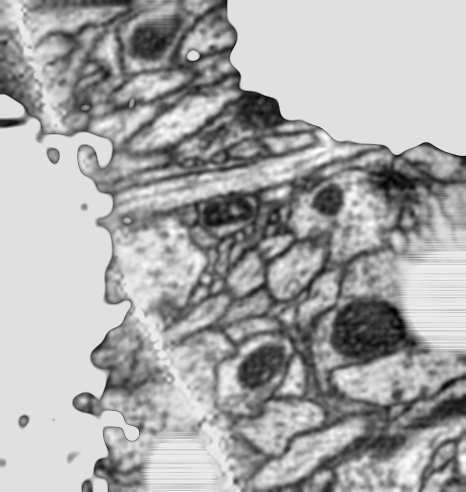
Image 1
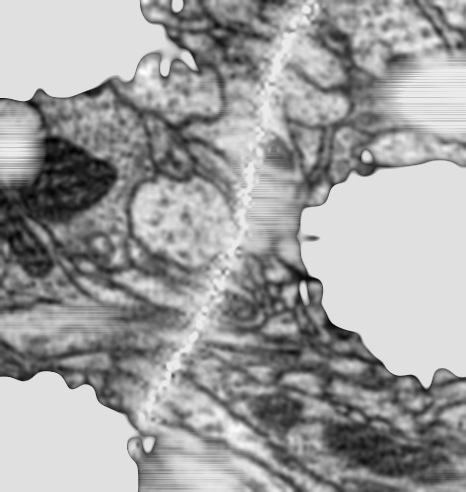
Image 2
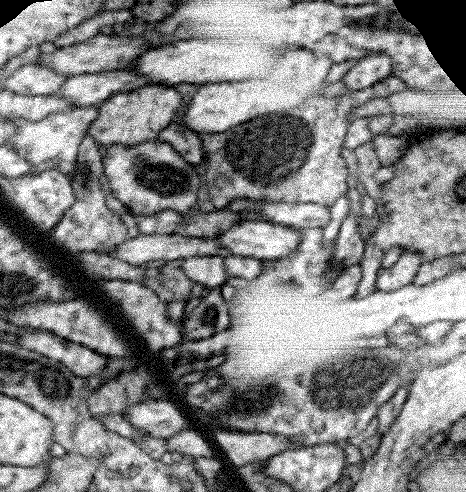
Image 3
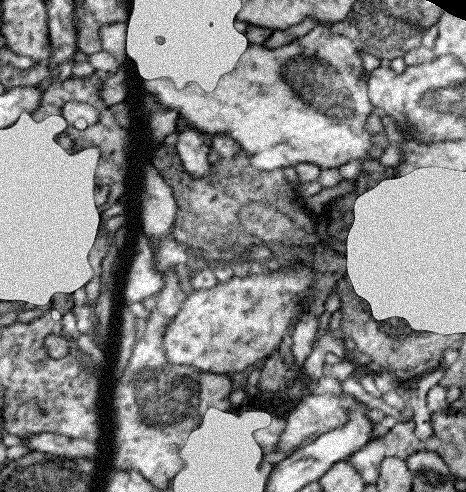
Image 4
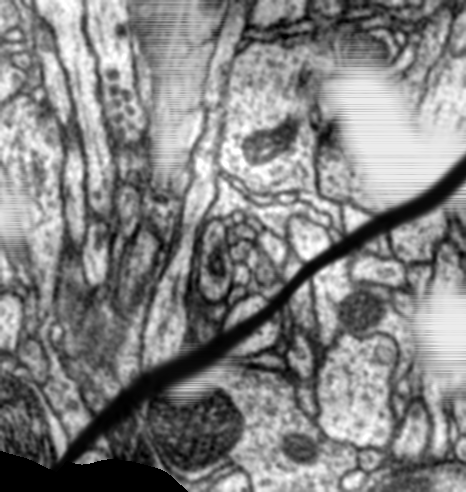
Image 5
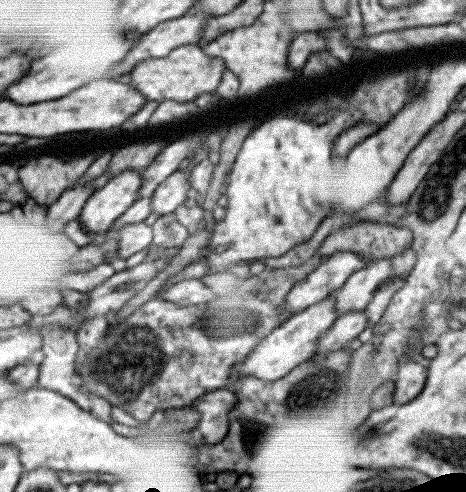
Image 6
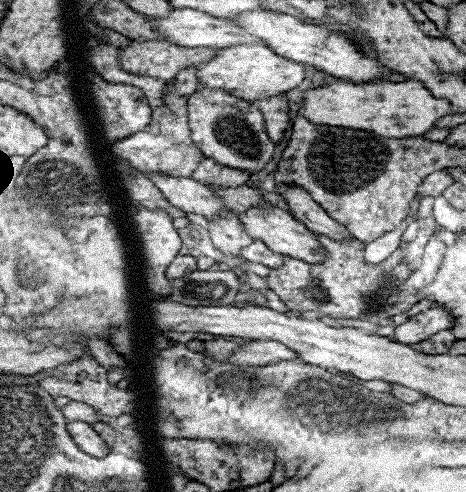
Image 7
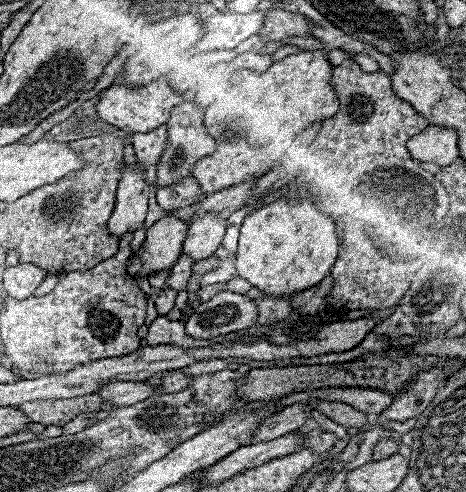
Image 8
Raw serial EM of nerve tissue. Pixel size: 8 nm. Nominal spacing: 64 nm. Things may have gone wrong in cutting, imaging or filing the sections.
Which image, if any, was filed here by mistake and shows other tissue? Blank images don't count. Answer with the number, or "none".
4

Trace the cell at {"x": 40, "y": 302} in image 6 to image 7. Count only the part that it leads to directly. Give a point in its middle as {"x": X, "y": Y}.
{"x": 423, "y": 325}

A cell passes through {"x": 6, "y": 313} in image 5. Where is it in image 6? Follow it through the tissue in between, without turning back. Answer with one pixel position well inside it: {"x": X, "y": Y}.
{"x": 413, "y": 381}

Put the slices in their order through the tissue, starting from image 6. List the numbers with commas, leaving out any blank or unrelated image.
6, 3, 7, 1, 2, 8, 5

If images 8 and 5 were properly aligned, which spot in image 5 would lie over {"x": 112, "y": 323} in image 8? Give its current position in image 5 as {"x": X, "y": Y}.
{"x": 254, "y": 155}

